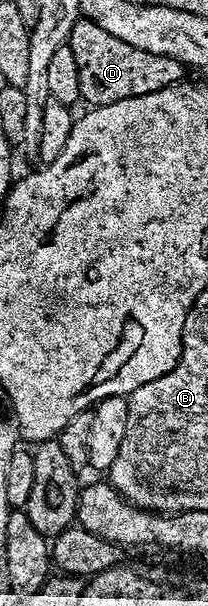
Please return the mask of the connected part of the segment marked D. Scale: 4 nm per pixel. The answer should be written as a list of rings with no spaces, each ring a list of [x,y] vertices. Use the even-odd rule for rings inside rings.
[[[79,18],[70,34],[68,46],[78,69],[80,99],[90,107],[103,107],[128,97],[143,96],[170,87],[185,78],[184,65],[175,58],[136,49],[112,33],[105,32],[91,19]]]

